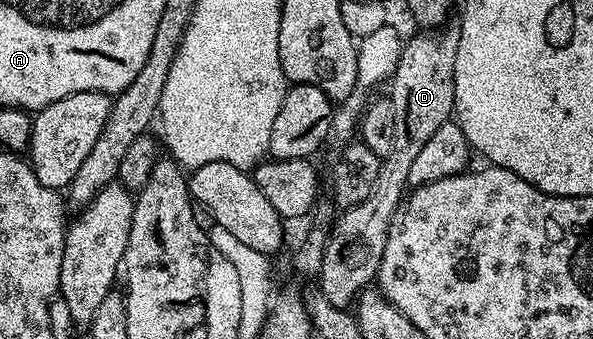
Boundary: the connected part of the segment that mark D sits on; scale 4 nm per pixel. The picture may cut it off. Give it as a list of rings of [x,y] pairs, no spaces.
[[[446,24],[432,32],[417,33],[421,34],[402,45],[399,64],[391,79],[393,139],[391,152],[381,159],[379,180],[363,204],[355,204],[350,210],[338,213],[337,223],[333,231],[328,231],[325,239],[323,264],[319,271],[319,292],[333,306],[352,307],[361,291],[376,279],[389,239],[389,222],[395,216],[403,191],[409,183],[411,164],[415,156],[419,156],[423,144],[435,136],[435,128],[454,117],[455,52],[459,52],[460,25]]]

